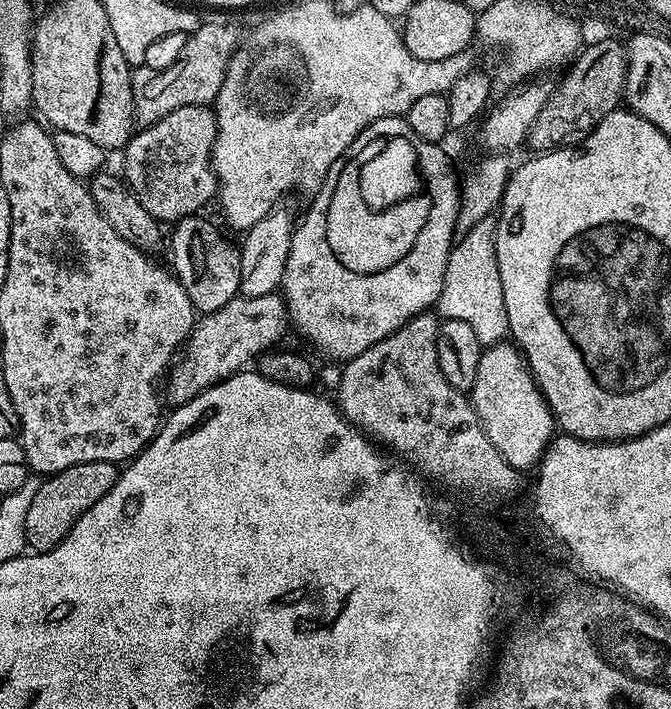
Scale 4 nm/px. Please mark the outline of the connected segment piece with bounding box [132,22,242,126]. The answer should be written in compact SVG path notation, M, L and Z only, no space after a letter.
M201 23L195 32L187 37L180 61L159 72L156 68L140 66L132 73L132 101L134 120L137 125L154 124L179 107L211 105L228 72L232 54L241 43L242 36L236 33L232 24Z

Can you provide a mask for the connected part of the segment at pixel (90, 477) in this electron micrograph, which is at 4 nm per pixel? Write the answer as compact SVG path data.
M82 462L47 477L38 494L34 494L34 502L26 514L25 545L33 553L54 550L54 546L64 541L74 522L110 491L120 474L121 469L110 462Z

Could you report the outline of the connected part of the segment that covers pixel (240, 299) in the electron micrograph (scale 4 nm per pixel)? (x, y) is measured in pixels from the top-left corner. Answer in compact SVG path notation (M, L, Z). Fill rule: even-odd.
M279 291L261 294L258 297L236 295L232 301L217 312L201 315L188 338L188 357L170 368L172 381L168 384L168 400L175 406L182 406L199 392L207 392L218 382L235 376L247 369L248 364L261 354L275 349L276 344L290 332L288 307Z

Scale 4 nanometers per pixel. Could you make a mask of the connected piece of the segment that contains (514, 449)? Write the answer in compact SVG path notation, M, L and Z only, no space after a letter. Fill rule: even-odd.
M496 343L481 351L470 399L486 438L494 442L505 462L517 470L535 469L554 439L554 421L536 385L536 377L528 371L523 355L511 343Z

